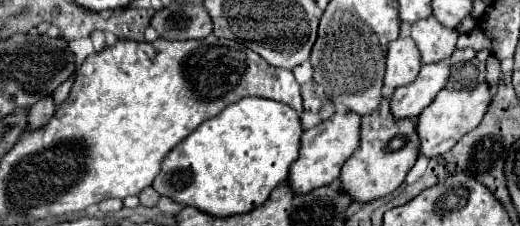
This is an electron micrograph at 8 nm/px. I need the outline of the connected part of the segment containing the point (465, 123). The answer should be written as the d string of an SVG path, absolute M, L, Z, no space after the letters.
M478 83L470 89L444 89L438 93L432 105L428 105L420 117L418 117L418 135L420 135L420 155L436 157L444 155L448 149L452 149L458 139L462 139L468 131L480 125L480 119L486 115L488 107L492 103L490 85Z

